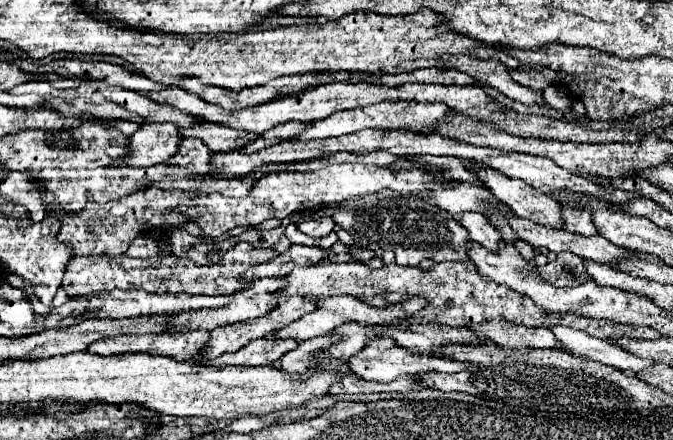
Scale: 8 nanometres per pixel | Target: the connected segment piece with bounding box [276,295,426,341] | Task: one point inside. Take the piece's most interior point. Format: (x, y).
(332, 312)

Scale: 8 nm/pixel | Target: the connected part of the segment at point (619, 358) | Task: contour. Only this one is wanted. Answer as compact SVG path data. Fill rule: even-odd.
M560 325L548 327L548 329L554 333L556 341L560 343L560 349L574 353L578 357L592 359L592 361L598 361L604 365L612 365L620 371L632 371L632 373L638 373L638 371L646 369L648 365L652 365L652 361L634 357L634 355L626 353L624 349L610 345L604 339L590 337L588 333L582 333L582 331L570 329L570 327L560 327Z

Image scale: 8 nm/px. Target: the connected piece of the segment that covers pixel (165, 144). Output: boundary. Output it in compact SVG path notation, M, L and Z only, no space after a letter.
M144 123L132 137L132 147L126 157L130 167L150 167L168 161L182 143L178 137L178 125L174 123Z

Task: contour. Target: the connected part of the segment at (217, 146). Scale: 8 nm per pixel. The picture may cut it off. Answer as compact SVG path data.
M196 123L190 129L180 129L182 137L196 137L202 139L214 153L230 153L246 147L248 143L256 141L258 135L246 133L246 131L236 131L224 125L216 123Z

